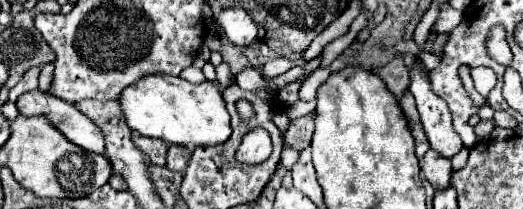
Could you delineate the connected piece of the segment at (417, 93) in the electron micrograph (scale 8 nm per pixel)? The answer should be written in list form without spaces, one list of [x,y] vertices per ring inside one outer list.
[[[416,55],[414,67],[410,69],[410,93],[416,99],[418,113],[422,117],[422,127],[428,135],[430,147],[440,151],[440,155],[454,157],[462,141],[452,127],[452,113],[442,97],[438,97],[430,83],[430,73],[422,65],[422,59]]]

